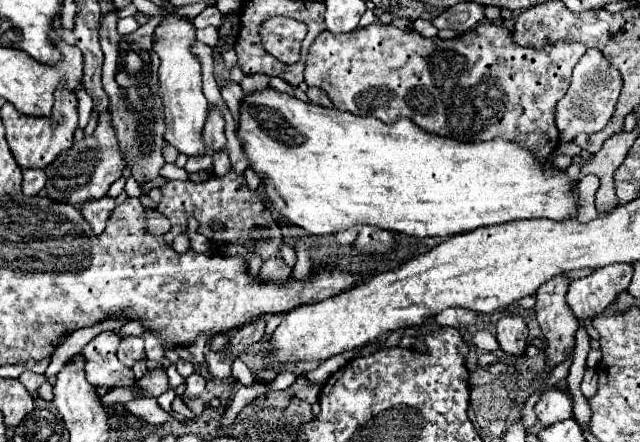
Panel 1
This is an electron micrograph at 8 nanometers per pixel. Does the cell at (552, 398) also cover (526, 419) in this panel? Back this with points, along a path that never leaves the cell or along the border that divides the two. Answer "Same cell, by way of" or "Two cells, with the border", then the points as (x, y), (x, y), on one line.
Two cells, with the border (538, 422), (536, 413), (533, 411), (533, 409), (535, 403), (538, 401), (538, 398), (540, 397), (539, 393)

